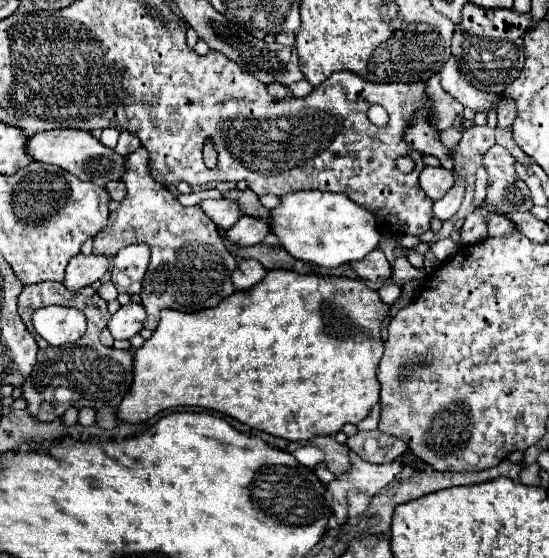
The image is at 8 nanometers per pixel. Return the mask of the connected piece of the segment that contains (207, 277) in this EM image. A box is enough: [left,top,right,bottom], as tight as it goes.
[93,146,237,330]

